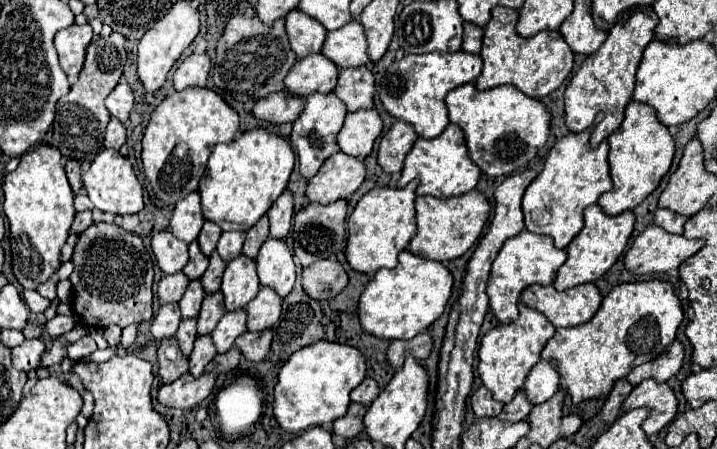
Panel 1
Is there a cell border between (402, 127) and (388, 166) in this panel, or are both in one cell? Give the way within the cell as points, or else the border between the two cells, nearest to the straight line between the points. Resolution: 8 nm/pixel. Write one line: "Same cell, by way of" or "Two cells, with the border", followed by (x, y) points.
Same cell, by way of (392, 140), (388, 161)

